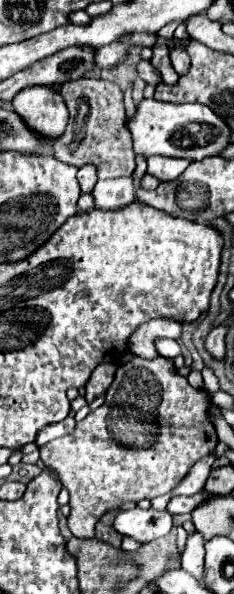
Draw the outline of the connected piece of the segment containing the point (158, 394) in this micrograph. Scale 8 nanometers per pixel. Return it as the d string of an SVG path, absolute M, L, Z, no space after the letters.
M133 356L133 360L129 360L127 364L121 364L121 366L117 368L117 372L115 372L113 384L109 386L109 390L107 390L107 394L105 394L105 404L103 404L101 408L97 408L97 410L91 410L81 422L77 422L73 434L63 436L63 438L57 438L57 440L53 440L53 442L47 442L47 444L43 444L43 446L39 448L41 460L43 460L45 468L55 474L55 478L63 484L63 488L69 490L69 496L71 496L71 500L69 500L71 514L69 514L69 524L67 524L67 526L69 526L71 534L77 536L77 538L85 538L85 540L87 540L87 538L93 538L93 536L95 536L95 522L97 522L105 512L119 508L123 502L137 502L137 500L143 500L143 498L153 500L155 496L161 496L161 494L171 492L171 490L183 480L183 476L191 470L191 466L193 466L199 458L213 454L213 450L215 450L215 446L217 446L217 434L215 434L213 424L207 420L207 408L209 408L209 404L211 404L211 396L209 396L207 392L203 392L203 390L191 388L189 382L185 380L185 376L175 374L175 372L173 372L173 360L169 360L169 358L157 356L155 360L143 360L143 358L139 358L139 356Z

